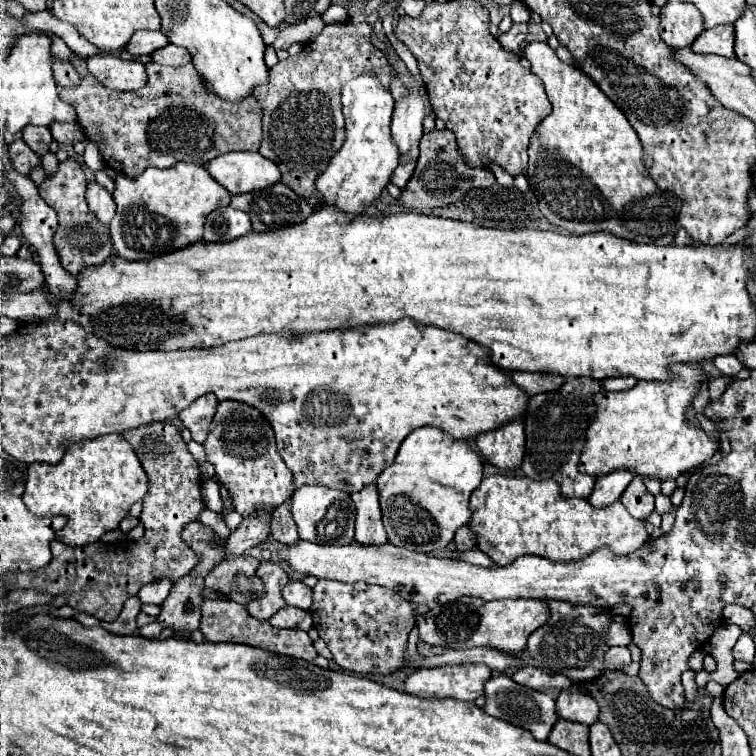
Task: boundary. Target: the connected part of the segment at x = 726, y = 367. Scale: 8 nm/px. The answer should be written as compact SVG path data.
M720 355L714 359L714 365L722 375L728 375L728 377L734 377L740 369L744 369L744 365L734 355Z

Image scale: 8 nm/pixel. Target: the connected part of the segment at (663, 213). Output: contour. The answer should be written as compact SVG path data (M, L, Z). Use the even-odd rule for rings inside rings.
M528 43L524 47L524 57L532 65L530 71L546 87L546 95L552 103L552 113L540 121L528 147L530 165L526 179L538 199L542 215L552 225L572 235L608 231L616 237L624 237L634 243L670 245L678 231L676 221L682 207L682 199L678 199L672 191L660 191L652 177L648 177L648 171L642 163L640 139L636 137L636 131L632 129L624 113L620 113L620 109L612 101L608 101L608 97L588 75L584 75L574 65L562 63L548 43Z

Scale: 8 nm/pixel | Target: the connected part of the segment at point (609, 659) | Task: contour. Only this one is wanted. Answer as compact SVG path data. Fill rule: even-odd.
M610 647L610 651L606 653L606 663L610 665L606 671L620 669L622 665L628 665L630 663L630 651L628 651L628 647Z

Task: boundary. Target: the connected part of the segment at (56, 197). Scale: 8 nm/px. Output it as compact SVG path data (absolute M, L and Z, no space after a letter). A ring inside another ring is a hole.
M68 157L66 161L62 161L58 165L58 171L52 177L46 177L42 181L40 189L40 197L56 211L58 215L58 229L54 233L54 249L60 257L62 267L70 273L76 275L82 267L90 267L90 265L100 265L102 261L106 261L112 255L112 241L110 235L106 231L106 227L94 217L94 213L90 211L84 193L86 193L86 177L82 171L82 165L74 159Z

